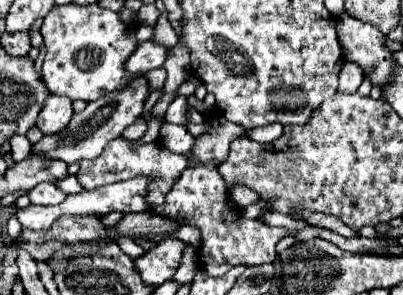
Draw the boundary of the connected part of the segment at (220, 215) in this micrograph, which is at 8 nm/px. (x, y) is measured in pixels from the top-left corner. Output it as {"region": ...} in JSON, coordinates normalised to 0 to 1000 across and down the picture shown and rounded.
{"region":[[[481,553],[481,566],[462,566],[442,620],[432,620],[432,647],[412,661],[412,688],[377,715],[422,742],[452,742],[452,763],[476,763],[496,783],[501,831],[491,851],[491,898],[521,939],[546,939],[566,912],[596,898],[625,905],[677,892],[687,871],[685,831],[705,803],[734,803],[744,824],[794,803],[829,824],[834,790],[809,776],[754,769],[744,783],[720,783],[710,769],[670,769],[650,749],[605,742],[596,702],[571,681],[561,620],[551,620],[551,593],[541,593],[541,559],[546,553]]]}

